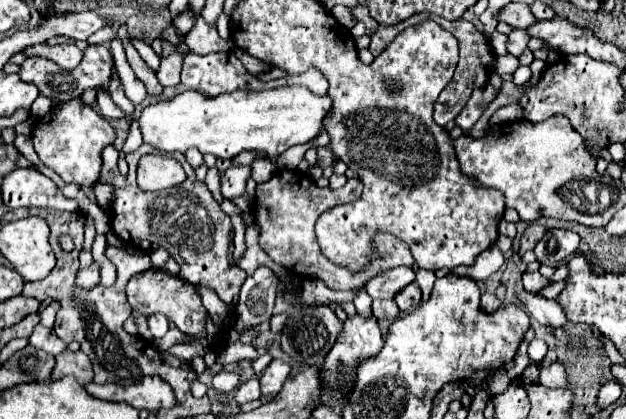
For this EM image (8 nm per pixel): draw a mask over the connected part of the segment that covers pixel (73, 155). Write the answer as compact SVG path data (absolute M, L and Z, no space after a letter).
M82 96L68 100L66 104L54 104L52 112L36 120L32 132L34 150L40 156L40 162L52 168L64 182L74 182L80 186L92 186L100 174L102 166L102 148L114 142L114 128L104 120L92 106L82 102Z

